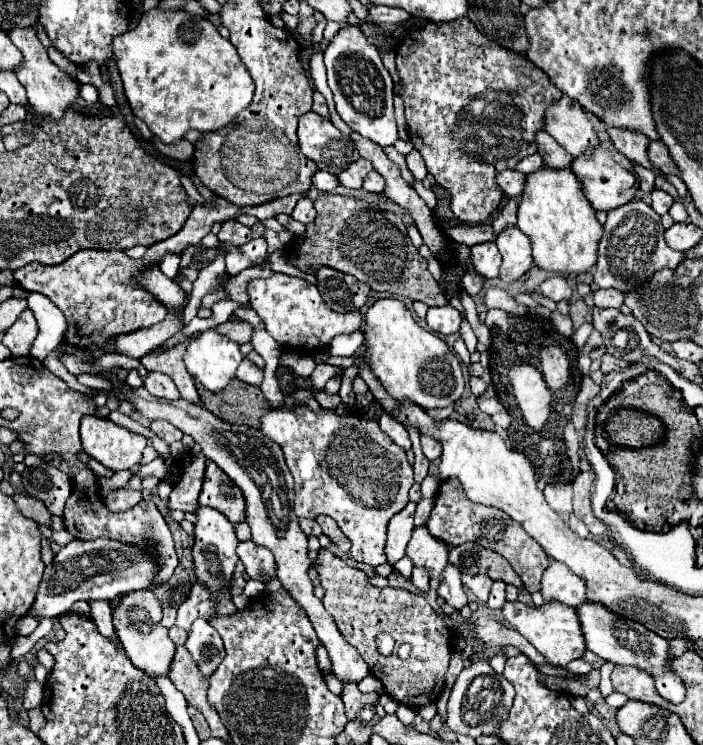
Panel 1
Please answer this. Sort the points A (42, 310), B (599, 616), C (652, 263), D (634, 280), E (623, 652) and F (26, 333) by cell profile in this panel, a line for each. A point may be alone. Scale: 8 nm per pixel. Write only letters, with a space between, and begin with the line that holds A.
A
B E
C D
F

